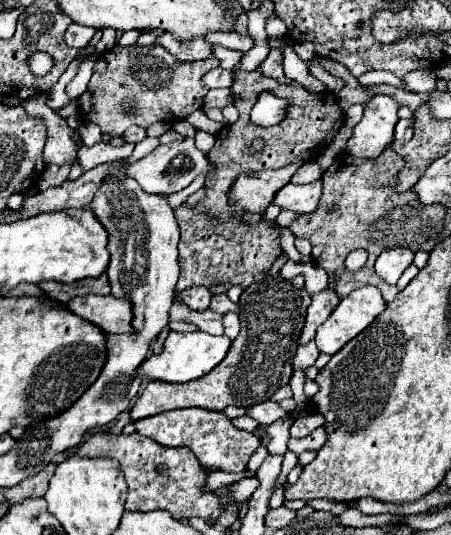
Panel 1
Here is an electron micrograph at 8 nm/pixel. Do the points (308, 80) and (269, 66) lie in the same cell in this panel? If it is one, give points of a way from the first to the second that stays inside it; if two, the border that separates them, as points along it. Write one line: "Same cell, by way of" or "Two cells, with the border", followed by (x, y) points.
Two cells, with the border (281, 50), (283, 53), (284, 73), (285, 76), (288, 79), (290, 79), (291, 82)

